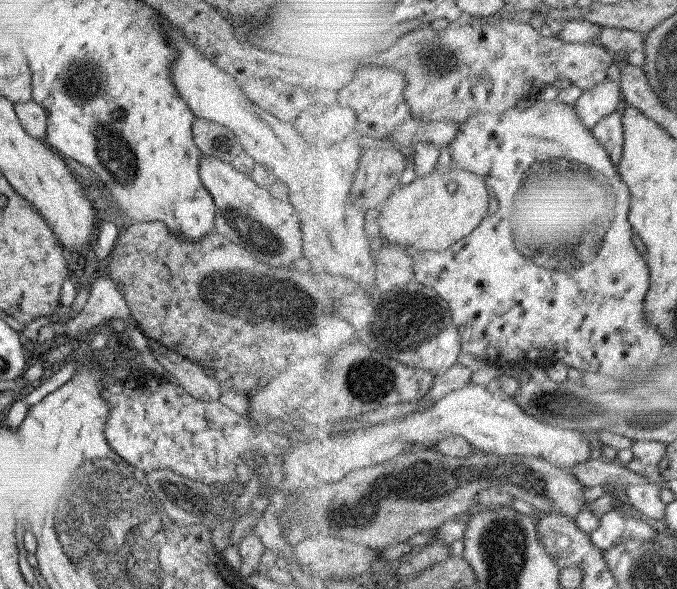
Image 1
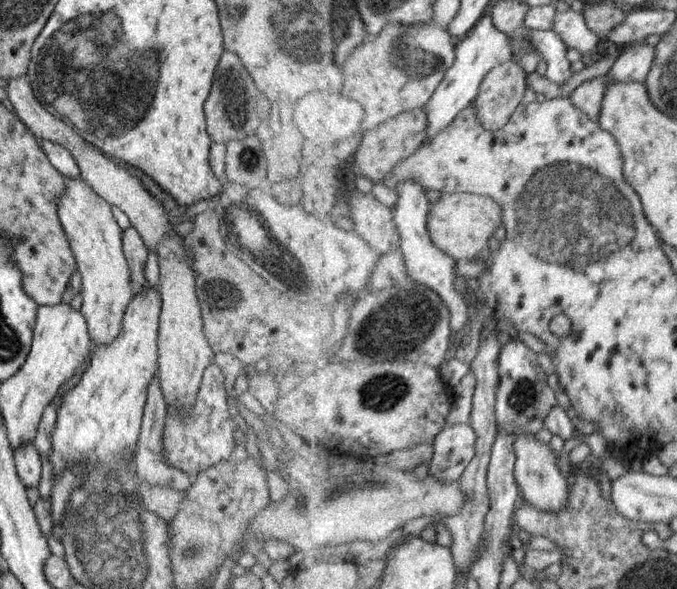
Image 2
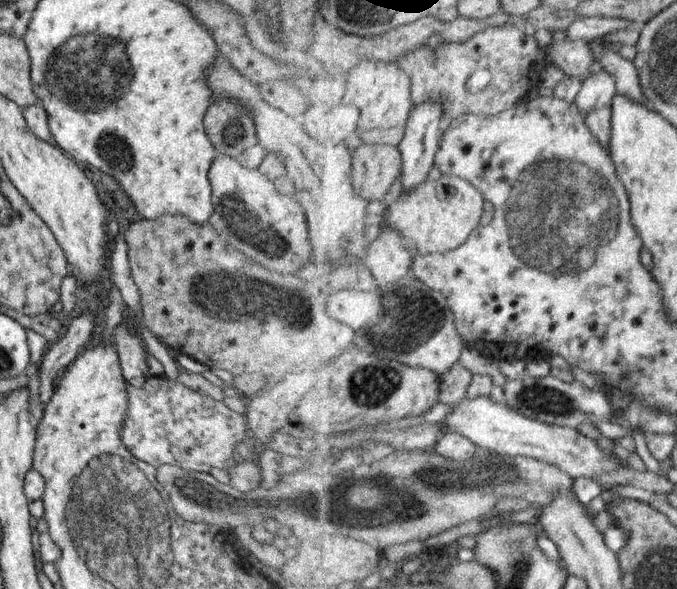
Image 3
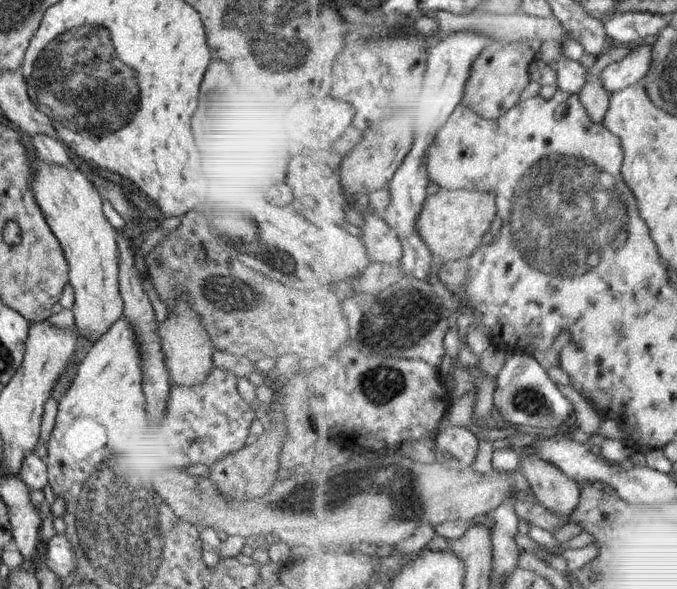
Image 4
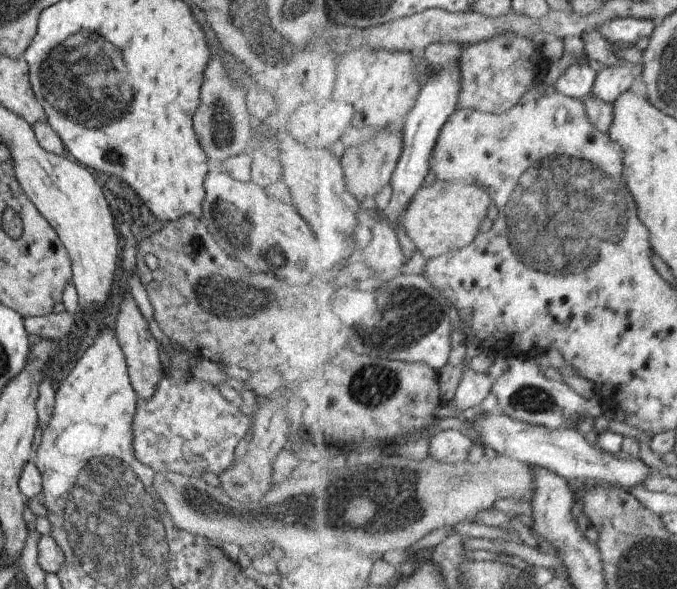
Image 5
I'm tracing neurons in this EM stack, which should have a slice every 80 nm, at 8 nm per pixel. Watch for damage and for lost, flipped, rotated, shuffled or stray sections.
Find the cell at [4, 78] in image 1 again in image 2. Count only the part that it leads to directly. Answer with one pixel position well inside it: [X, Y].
[183, 353]

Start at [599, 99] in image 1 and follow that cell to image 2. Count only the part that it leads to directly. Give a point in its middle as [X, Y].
[634, 65]

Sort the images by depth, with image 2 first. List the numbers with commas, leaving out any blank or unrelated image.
2, 4, 5, 3, 1

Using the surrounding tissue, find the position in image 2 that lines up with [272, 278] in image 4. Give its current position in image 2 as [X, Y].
[266, 277]

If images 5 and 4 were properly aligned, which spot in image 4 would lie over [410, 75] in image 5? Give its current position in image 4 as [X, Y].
[409, 76]

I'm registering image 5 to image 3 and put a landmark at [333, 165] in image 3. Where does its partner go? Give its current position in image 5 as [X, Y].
[329, 168]

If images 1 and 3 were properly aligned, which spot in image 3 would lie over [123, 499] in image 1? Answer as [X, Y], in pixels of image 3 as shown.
[129, 495]

